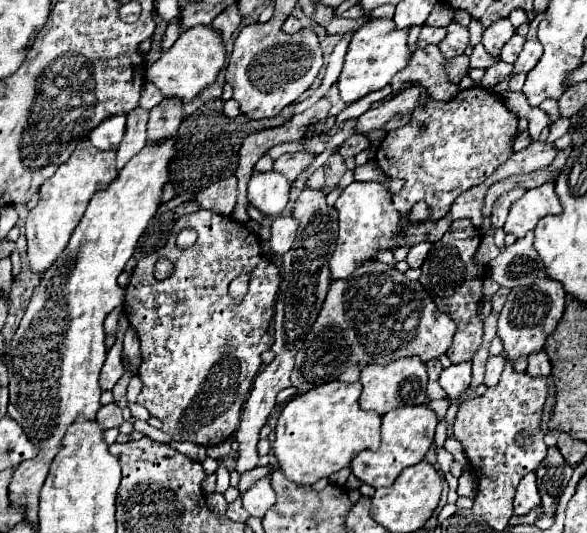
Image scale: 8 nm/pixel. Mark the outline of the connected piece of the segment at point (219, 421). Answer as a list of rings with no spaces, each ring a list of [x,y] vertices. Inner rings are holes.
[[[196,211],[180,217],[166,247],[140,259],[132,273],[132,279],[126,287],[124,311],[130,325],[138,333],[142,351],[138,375],[144,387],[136,403],[146,407],[150,415],[162,421],[162,431],[168,433],[172,441],[190,441],[210,447],[226,441],[238,427],[244,401],[252,389],[252,381],[262,367],[260,355],[272,347],[272,335],[268,333],[268,327],[274,317],[274,301],[280,285],[280,273],[276,265],[262,257],[258,243],[258,235],[244,229],[244,225],[238,221],[220,217],[218,213]],[[190,227],[198,233],[198,241],[190,249],[178,249],[176,235]],[[158,257],[166,257],[174,263],[174,271],[164,281],[154,277],[154,263]],[[242,273],[250,273],[250,289],[246,299],[236,303],[228,297],[228,285]]]

